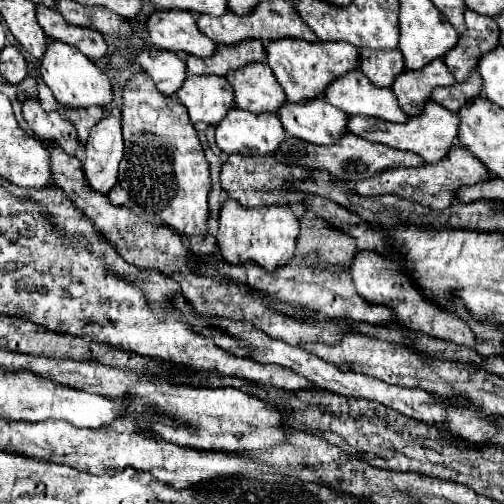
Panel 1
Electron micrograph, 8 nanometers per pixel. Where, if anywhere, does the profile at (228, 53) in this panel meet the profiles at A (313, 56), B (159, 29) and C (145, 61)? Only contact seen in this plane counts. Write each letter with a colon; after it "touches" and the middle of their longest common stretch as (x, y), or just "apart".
A: touches (264, 51)
B: touches (202, 57)
C: touches (185, 63)

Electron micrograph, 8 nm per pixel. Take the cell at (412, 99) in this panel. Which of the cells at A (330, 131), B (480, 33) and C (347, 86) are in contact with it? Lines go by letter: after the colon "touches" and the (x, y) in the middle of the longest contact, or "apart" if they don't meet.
A: apart
B: touches (448, 69)
C: touches (398, 102)

